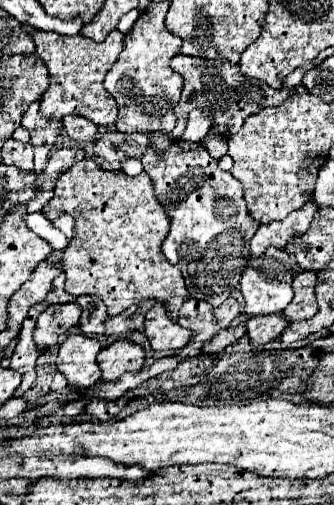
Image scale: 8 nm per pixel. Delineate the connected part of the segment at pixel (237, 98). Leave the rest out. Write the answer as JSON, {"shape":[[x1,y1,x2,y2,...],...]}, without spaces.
{"shape":[[177,54,171,58,171,68,183,76,183,92,181,92,181,100,175,106,175,116,177,116,177,124,175,128,167,134,169,140,179,140,185,124,187,124,187,116,193,108,203,108,207,112,213,114,213,128,219,136,229,138,231,134,235,134,247,116,269,108,269,106,277,106,283,100,287,100,293,94,293,86,302,84,303,76,312,69,315,65,312,62,307,62,291,72,285,80,281,90,279,88,271,88,261,80,253,80,253,78,245,78,239,72,237,64,231,64,223,58,217,60,207,60,207,58,191,58,191,56,183,56]]}

